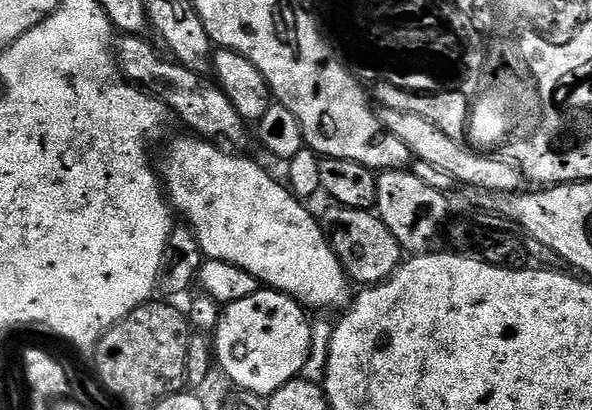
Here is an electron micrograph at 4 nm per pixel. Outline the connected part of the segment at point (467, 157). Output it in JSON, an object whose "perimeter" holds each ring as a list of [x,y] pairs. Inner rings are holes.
{"perimeter":[[[381,107],[378,115],[385,130],[402,138],[402,142],[406,142],[406,150],[415,159],[430,162],[430,166],[438,166],[438,170],[450,174],[450,178],[457,185],[465,184],[468,188],[481,188],[484,192],[492,192],[491,194],[521,191],[524,177],[515,165],[508,163],[507,159],[479,156],[478,153],[471,152],[468,146],[454,142],[454,138],[446,138],[446,134],[442,134],[442,130],[434,126],[434,122],[413,112],[399,112],[393,108]]]}

